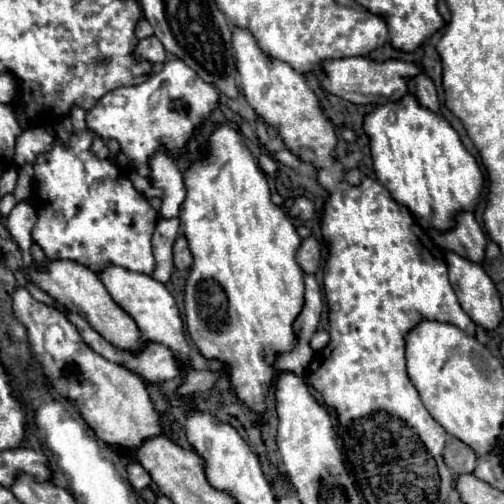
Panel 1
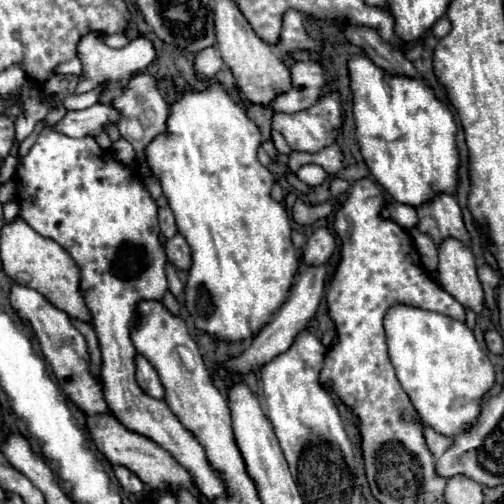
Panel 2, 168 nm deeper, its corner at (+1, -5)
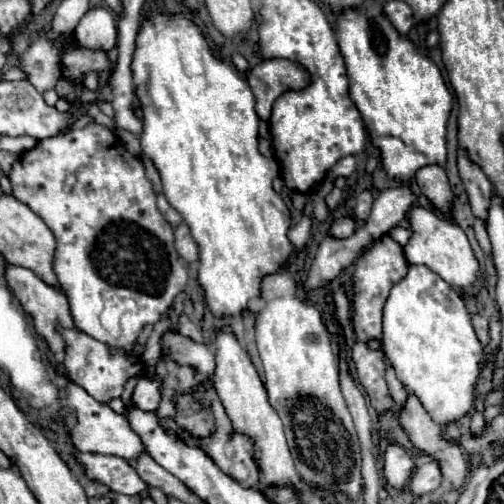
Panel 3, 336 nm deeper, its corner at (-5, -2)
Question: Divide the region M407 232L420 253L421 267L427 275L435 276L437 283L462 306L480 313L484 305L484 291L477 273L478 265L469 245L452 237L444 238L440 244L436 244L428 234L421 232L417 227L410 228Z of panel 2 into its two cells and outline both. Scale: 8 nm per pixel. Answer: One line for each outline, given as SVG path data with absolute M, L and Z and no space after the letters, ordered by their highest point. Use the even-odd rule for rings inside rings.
M417 227L410 228L407 232L412 237L417 252L420 253L421 267L425 269L427 275L436 276L438 264L437 244L428 234L421 232Z
M444 238L437 244L437 255L437 283L462 306L480 313L484 305L484 291L469 245L456 238Z

